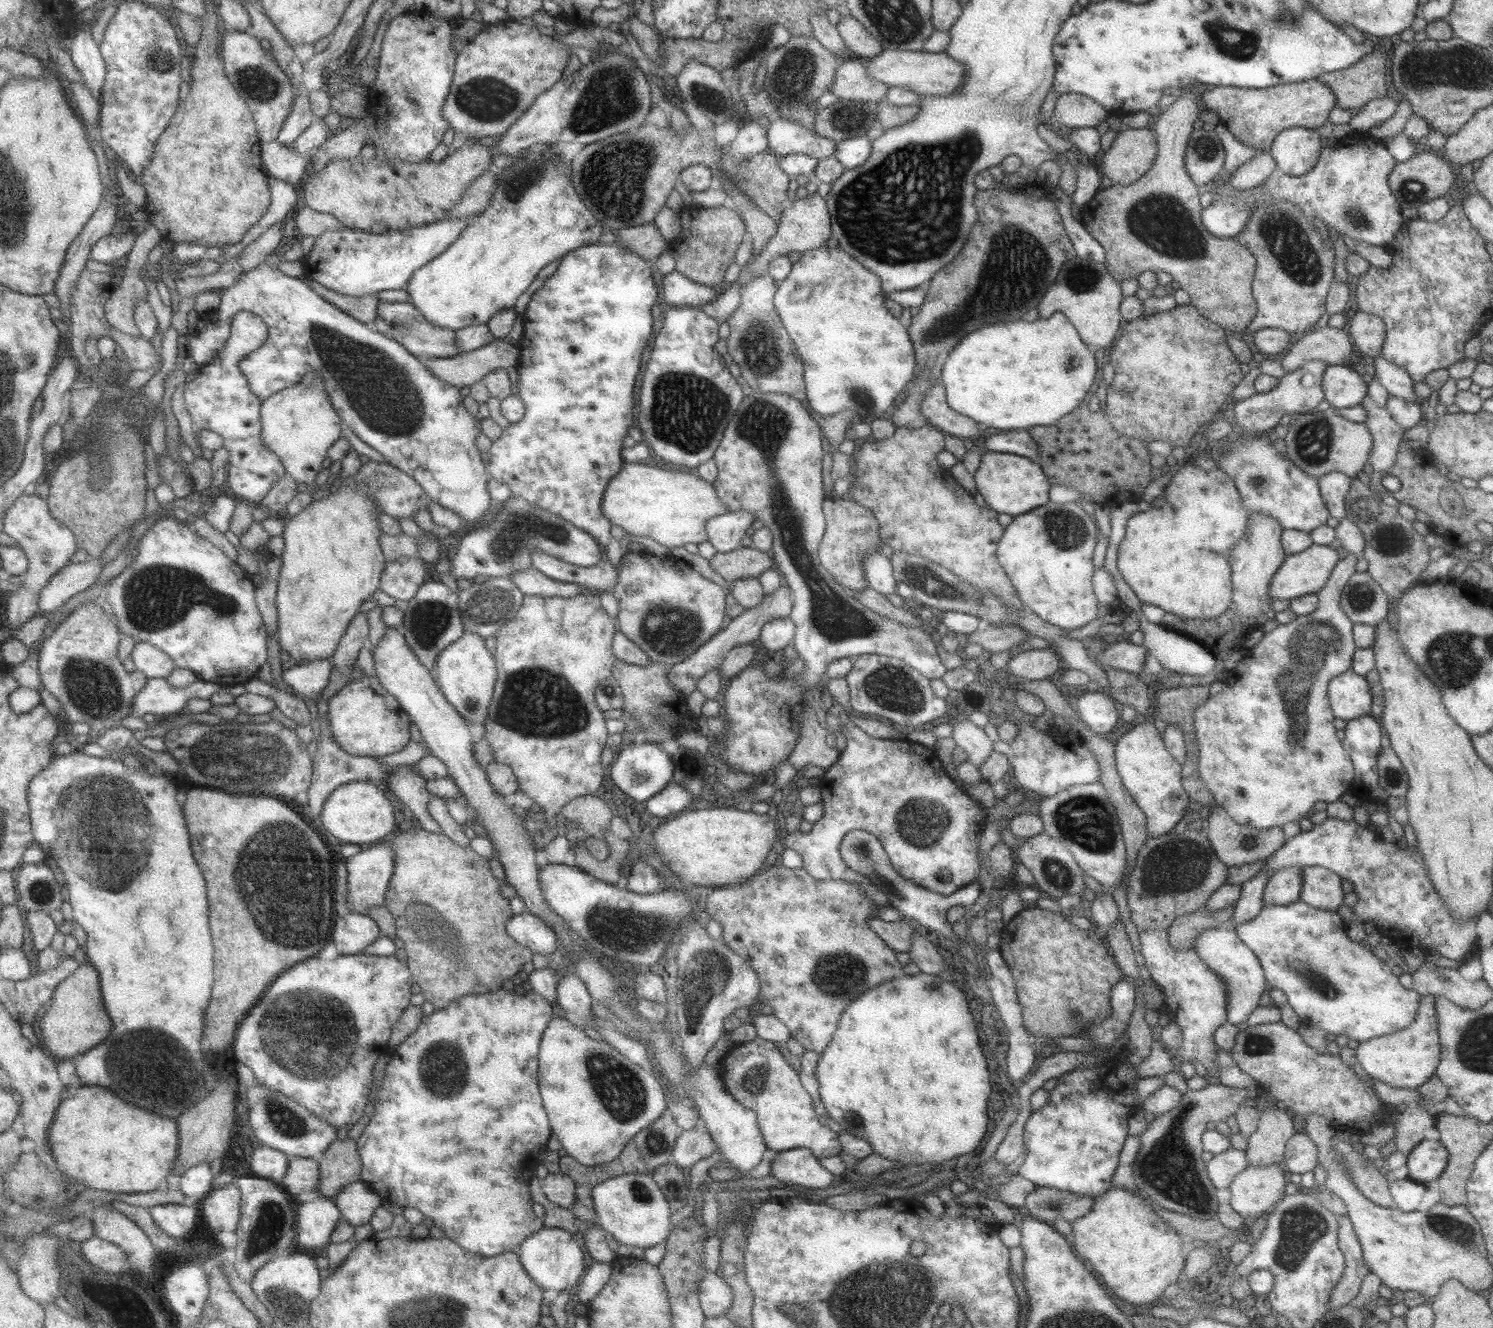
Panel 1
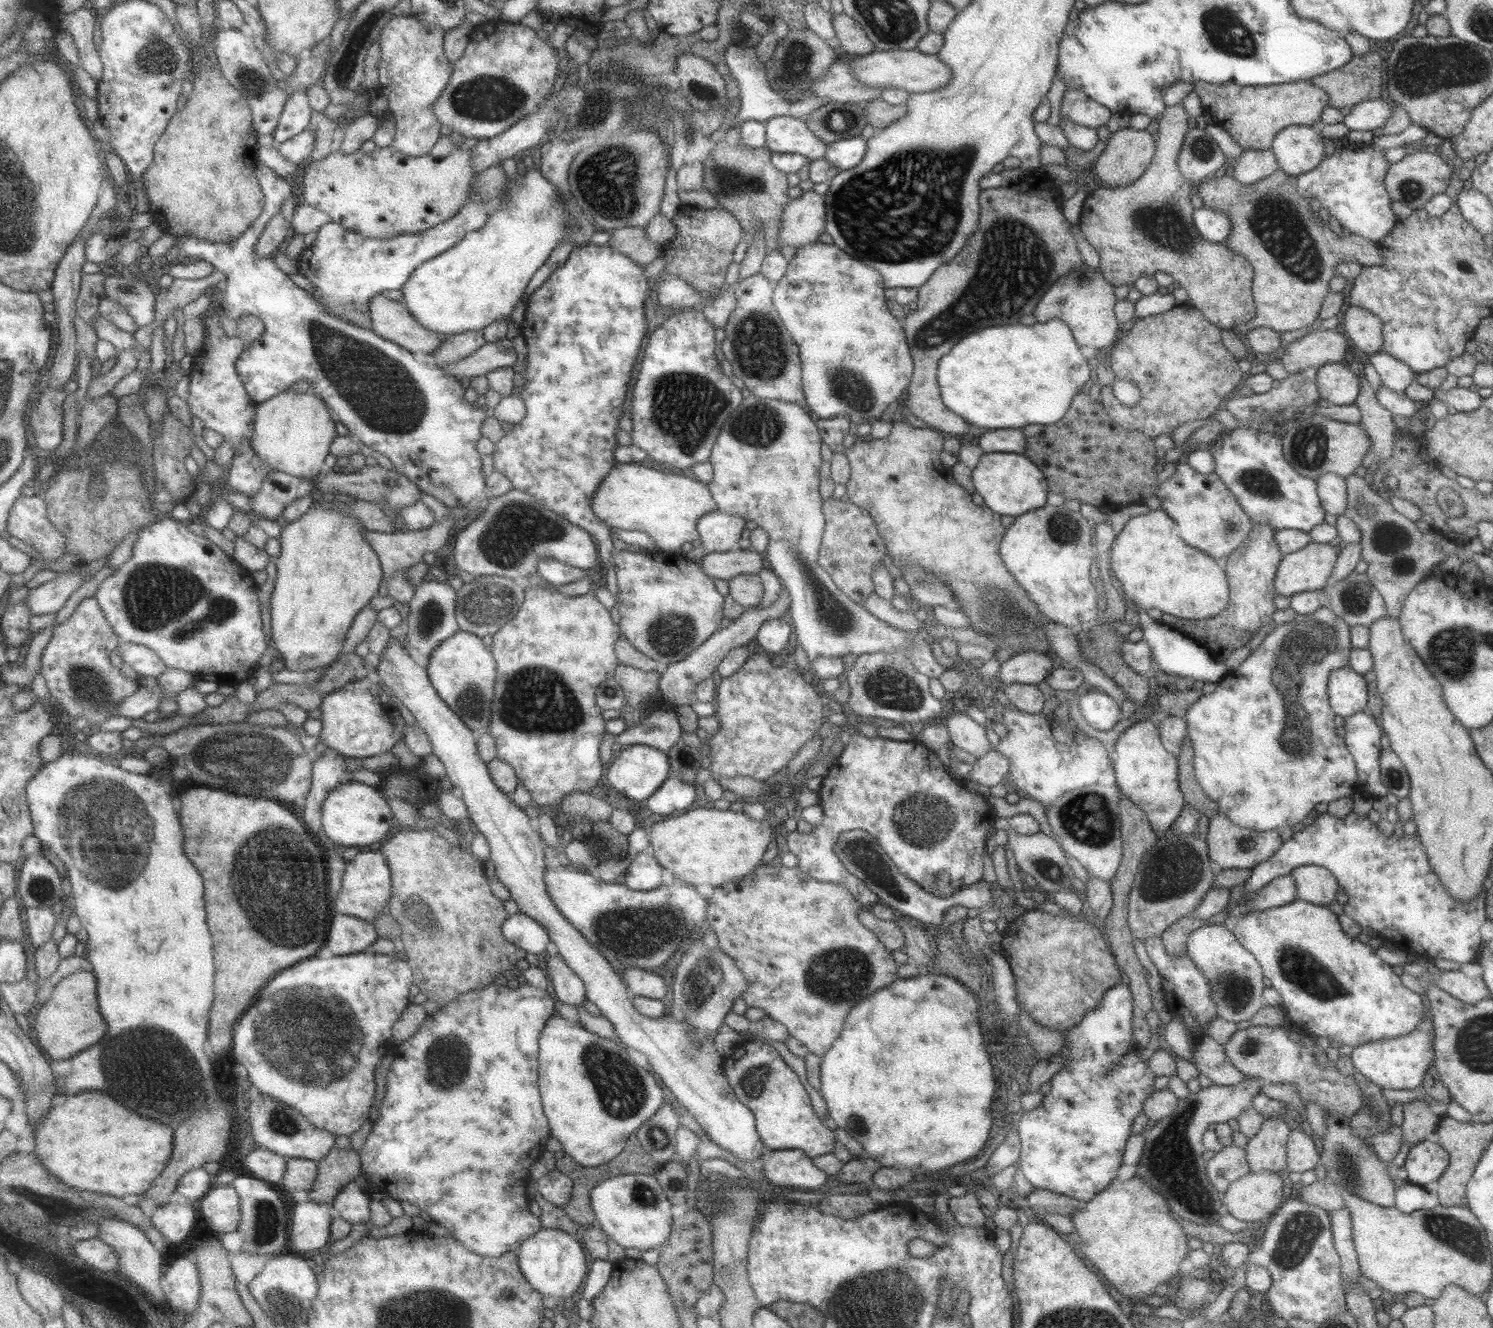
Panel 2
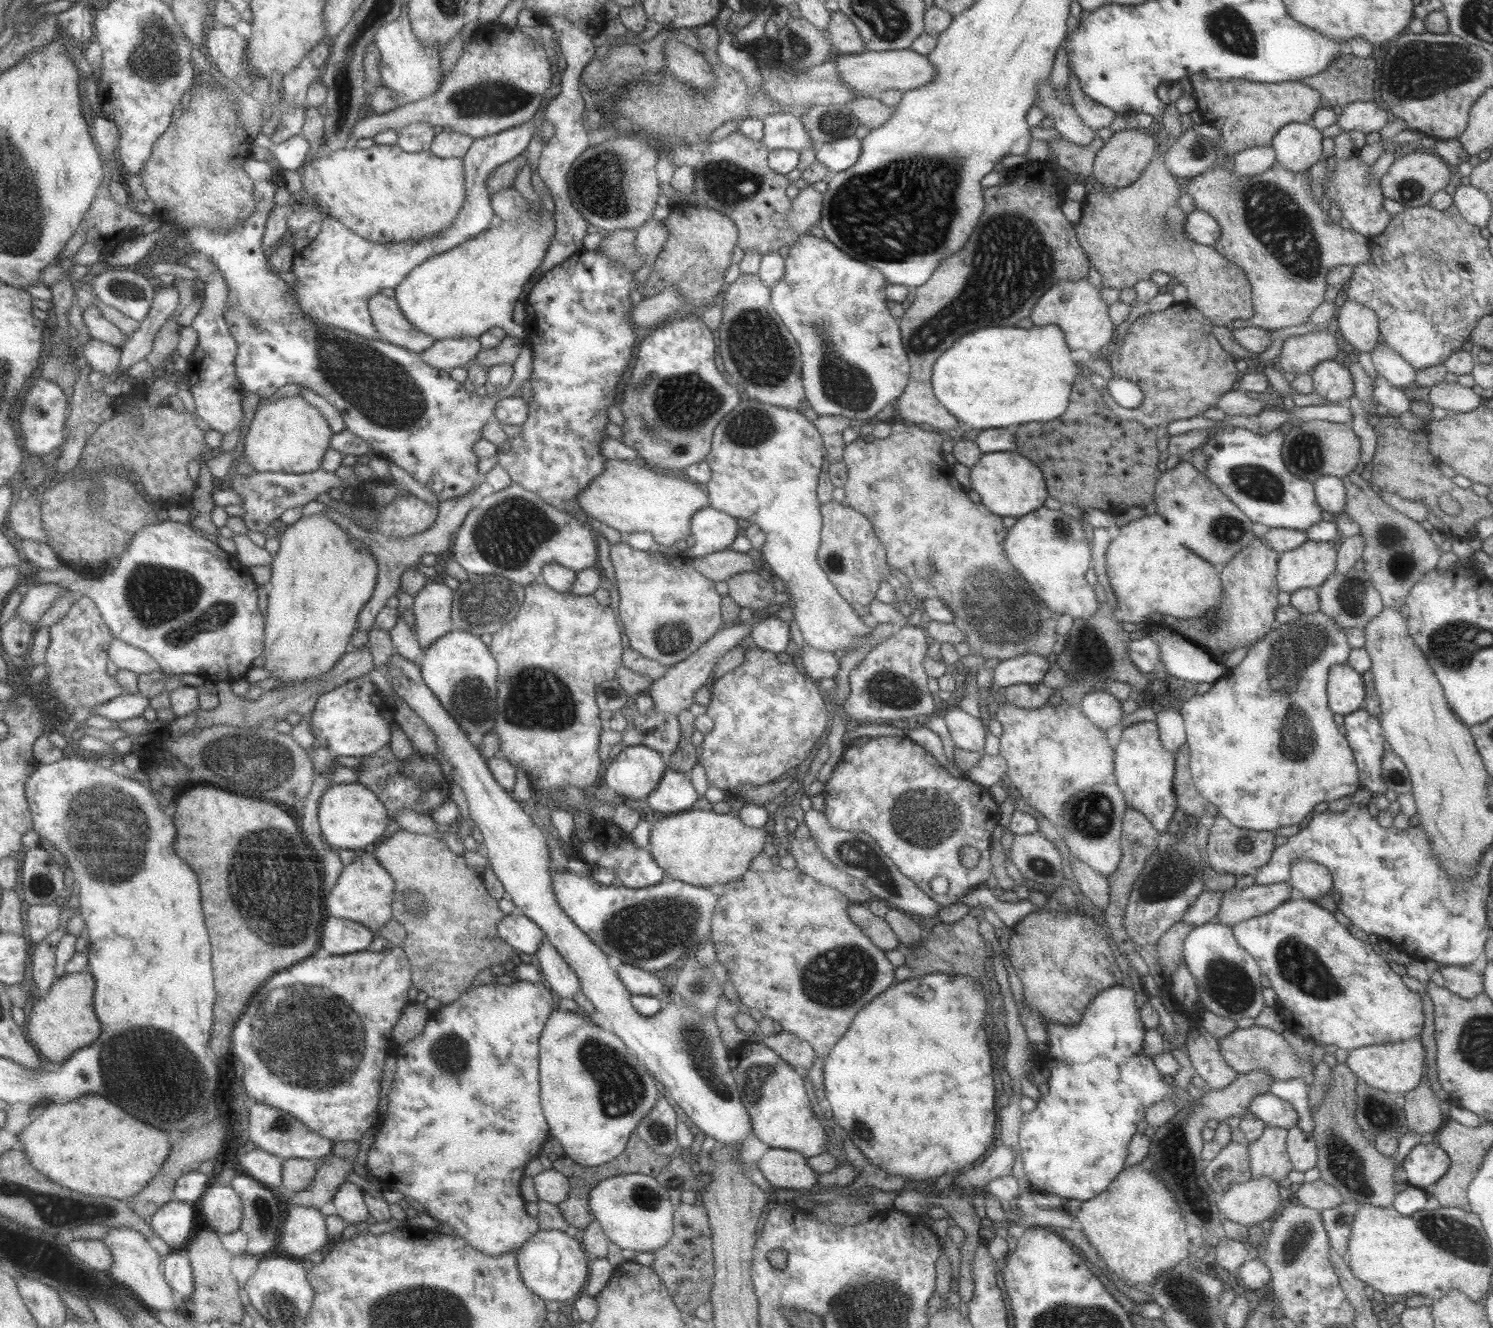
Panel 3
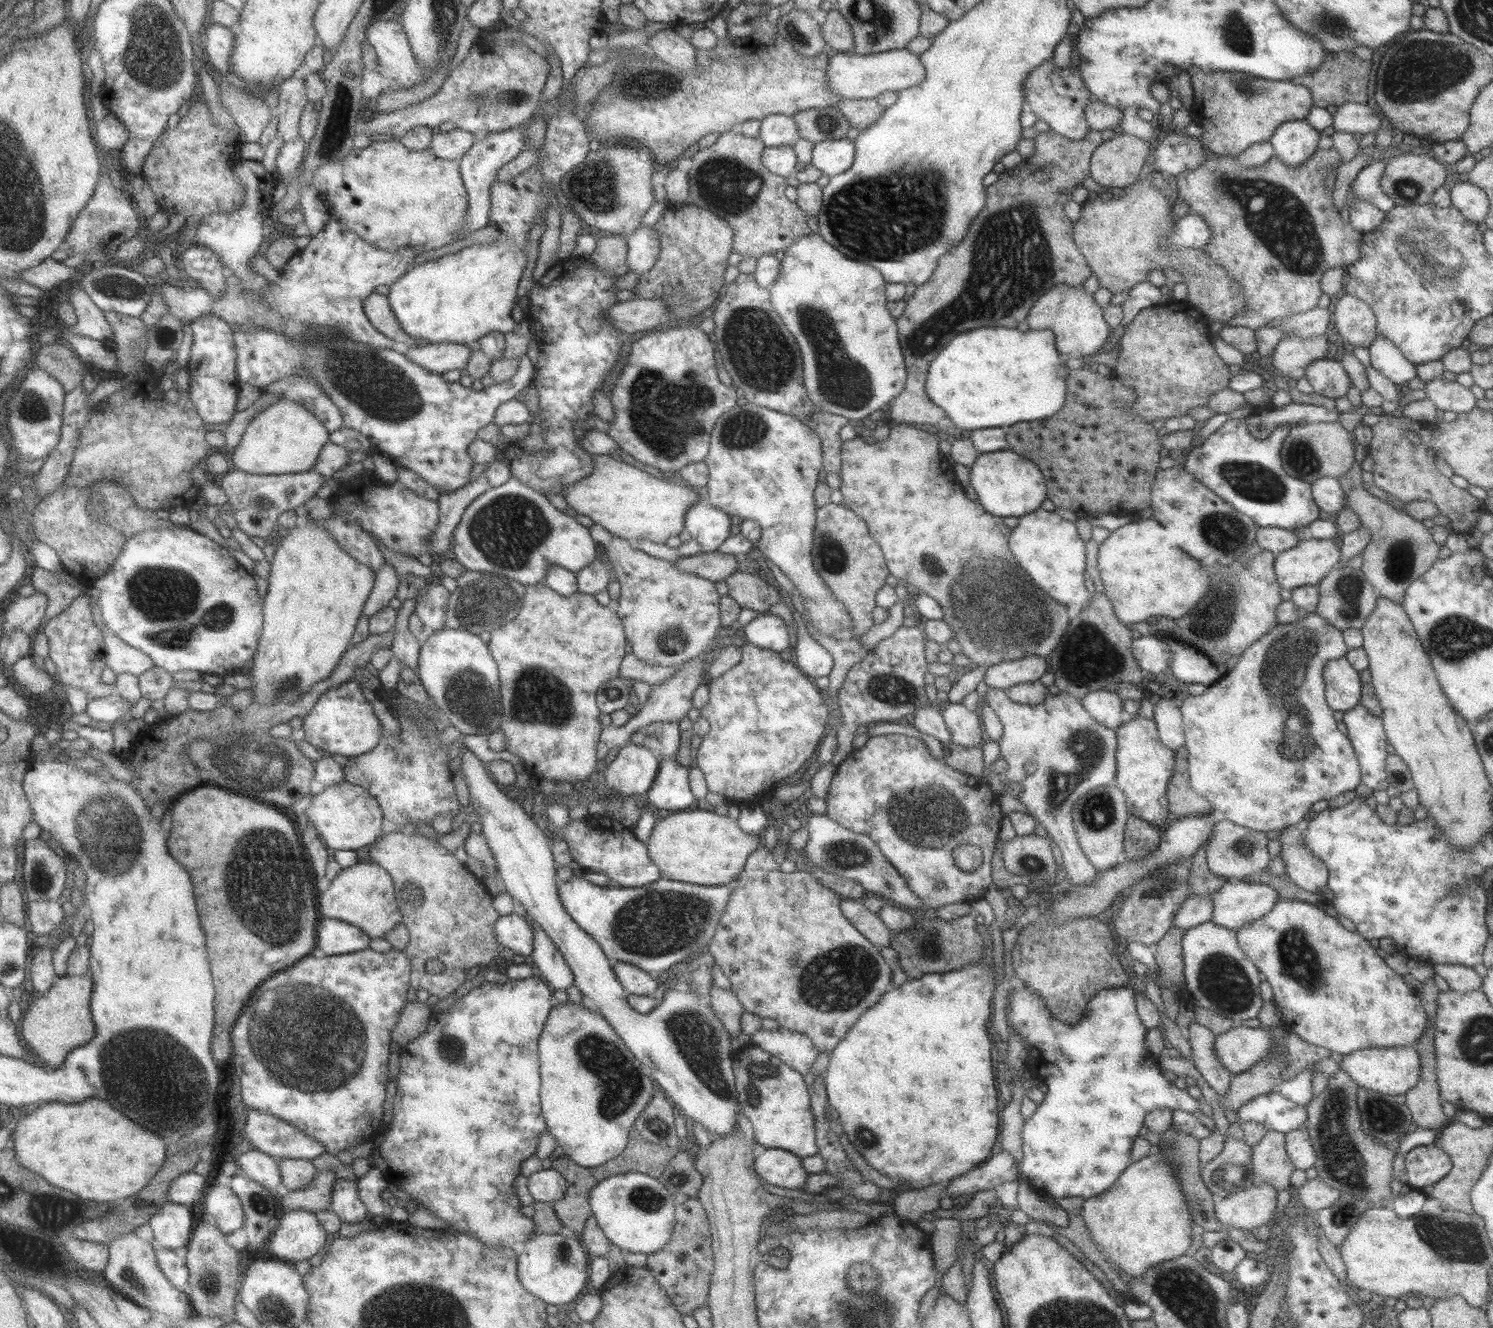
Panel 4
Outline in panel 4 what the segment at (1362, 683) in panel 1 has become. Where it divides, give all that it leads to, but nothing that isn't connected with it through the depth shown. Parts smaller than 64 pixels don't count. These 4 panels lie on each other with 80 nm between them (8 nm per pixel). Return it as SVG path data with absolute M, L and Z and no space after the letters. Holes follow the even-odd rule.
M1346 657L1327 660L1323 677L1326 701L1332 710L1342 710L1344 713L1360 704L1361 676Z

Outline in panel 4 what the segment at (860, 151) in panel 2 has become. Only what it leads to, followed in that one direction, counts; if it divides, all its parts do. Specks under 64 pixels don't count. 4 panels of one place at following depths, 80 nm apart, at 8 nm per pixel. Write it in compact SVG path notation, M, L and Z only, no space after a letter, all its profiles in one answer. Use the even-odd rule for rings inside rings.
M850 139L823 140L814 144L811 165L830 177L847 171L854 162L855 146Z

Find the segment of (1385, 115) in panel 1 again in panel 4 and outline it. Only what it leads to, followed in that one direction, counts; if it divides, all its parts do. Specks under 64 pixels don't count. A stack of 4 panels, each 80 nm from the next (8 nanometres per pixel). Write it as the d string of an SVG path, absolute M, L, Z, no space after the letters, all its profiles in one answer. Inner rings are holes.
M1354 101L1341 103L1333 114L1332 128L1350 134L1376 132L1380 127L1380 116L1366 103Z

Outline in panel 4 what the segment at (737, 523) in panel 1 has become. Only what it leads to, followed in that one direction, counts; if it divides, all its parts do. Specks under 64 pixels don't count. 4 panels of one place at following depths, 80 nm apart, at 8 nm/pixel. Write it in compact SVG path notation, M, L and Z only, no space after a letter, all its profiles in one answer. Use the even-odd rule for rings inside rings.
M696 501L685 510L684 526L702 545L702 552L716 551L732 535L730 515L708 501Z

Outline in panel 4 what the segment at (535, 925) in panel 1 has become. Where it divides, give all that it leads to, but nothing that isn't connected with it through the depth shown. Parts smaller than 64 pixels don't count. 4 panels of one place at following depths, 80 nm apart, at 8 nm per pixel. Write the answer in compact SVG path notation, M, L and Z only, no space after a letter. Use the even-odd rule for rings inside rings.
M515 913L501 916L495 924L495 937L501 946L510 948L515 954L533 953L533 930L526 916Z

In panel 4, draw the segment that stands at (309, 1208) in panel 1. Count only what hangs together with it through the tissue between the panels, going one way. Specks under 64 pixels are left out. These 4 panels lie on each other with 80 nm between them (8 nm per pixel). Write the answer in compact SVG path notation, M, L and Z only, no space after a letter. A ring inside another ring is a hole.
M308 1210L291 1211L283 1215L280 1230L276 1230L276 1234L272 1234L266 1256L292 1263L312 1260L316 1254L322 1254L324 1246L328 1244L328 1238L330 1238L328 1234L316 1213Z

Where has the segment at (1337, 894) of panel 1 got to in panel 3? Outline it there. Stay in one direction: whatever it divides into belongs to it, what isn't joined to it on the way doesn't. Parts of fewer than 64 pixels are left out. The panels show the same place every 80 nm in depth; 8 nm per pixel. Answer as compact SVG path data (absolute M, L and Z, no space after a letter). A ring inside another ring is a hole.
M1298 857L1292 861L1288 883L1300 892L1300 897L1310 900L1333 892L1332 873L1310 859Z

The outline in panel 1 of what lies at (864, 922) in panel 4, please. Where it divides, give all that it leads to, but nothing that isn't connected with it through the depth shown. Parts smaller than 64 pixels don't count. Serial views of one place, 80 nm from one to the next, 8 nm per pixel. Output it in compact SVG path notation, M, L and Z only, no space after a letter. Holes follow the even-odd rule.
M874 916L867 918L867 923L897 953L908 952L911 945L911 938L917 931L924 933L924 930L907 919L888 922Z

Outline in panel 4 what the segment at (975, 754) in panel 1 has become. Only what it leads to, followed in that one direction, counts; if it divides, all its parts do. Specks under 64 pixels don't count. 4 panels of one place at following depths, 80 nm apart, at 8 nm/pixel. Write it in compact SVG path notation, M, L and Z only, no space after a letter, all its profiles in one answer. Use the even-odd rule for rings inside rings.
M948 703L942 715L953 742L966 748L983 744L984 730L975 711L968 710L961 703Z

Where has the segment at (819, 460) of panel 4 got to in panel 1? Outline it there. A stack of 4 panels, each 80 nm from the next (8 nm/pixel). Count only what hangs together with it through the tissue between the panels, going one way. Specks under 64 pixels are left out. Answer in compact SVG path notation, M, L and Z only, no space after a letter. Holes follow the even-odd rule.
M752 391L750 395L745 396L742 404L736 411L736 416L730 418L728 422L728 428L724 431L722 440L714 453L713 459L716 462L716 466L719 468L716 480L712 483L716 495L726 506L730 512L751 512L756 519L763 522L763 526L770 529L773 536L773 545L770 550L772 559L775 561L775 568L779 568L781 574L783 574L783 582L786 582L792 593L793 609L789 614L790 620L795 624L795 648L799 654L799 657L806 663L806 669L799 675L796 675L797 681L802 686L804 694L810 690L810 688L816 688L821 682L821 678L825 675L828 663L838 660L839 658L857 657L863 654L879 654L884 656L891 656L894 658L902 659L906 664L909 664L912 668L919 670L924 676L927 676L930 680L933 678L942 678L947 668L940 660L940 655L937 651L937 646L933 641L930 634L924 631L924 628L920 626L904 626L902 622L896 622L894 618L886 618L882 614L878 614L869 608L866 608L853 594L845 589L840 583L838 583L832 576L831 572L828 572L826 568L822 566L819 559L819 544L823 539L825 528L827 525L825 514L823 511L823 502L828 498L825 495L824 483L822 483L822 437L820 425L814 420L814 417L808 412L808 407L805 407L799 400L786 396L785 394L776 394L775 392L756 392Z

